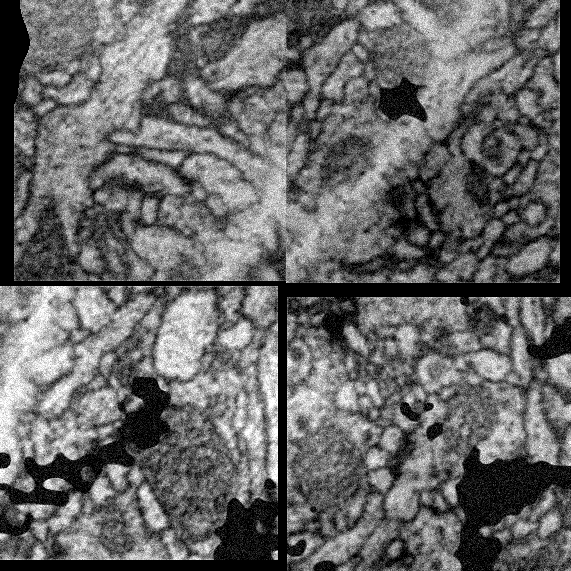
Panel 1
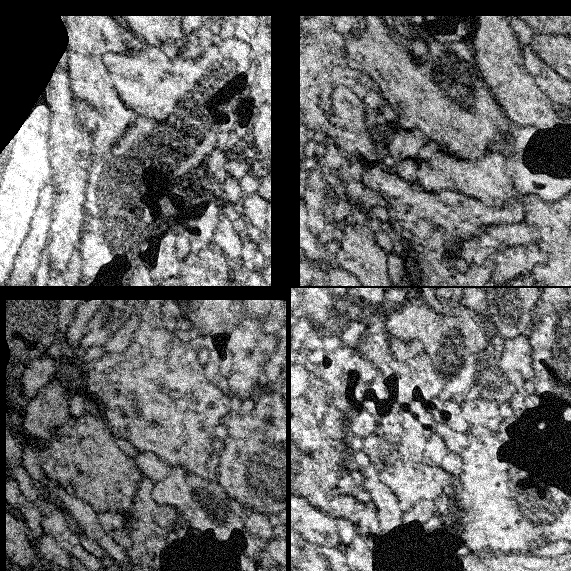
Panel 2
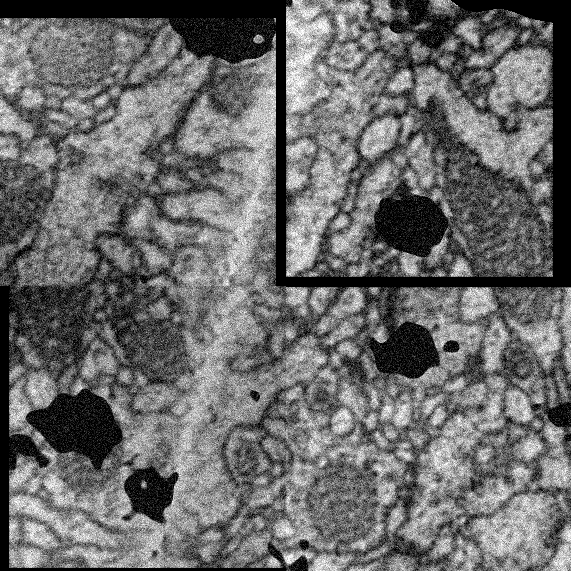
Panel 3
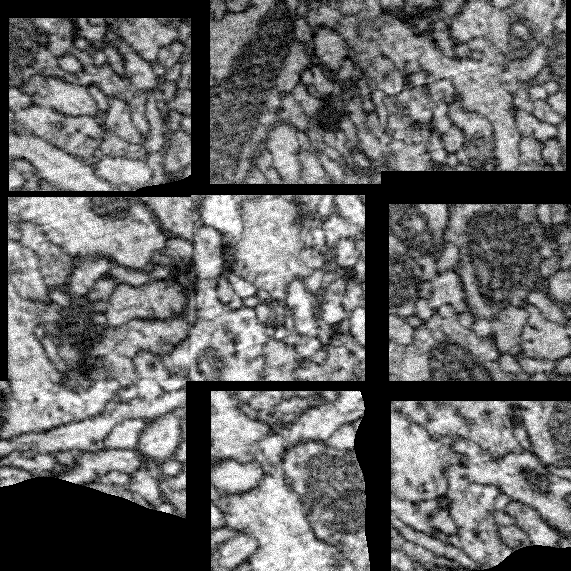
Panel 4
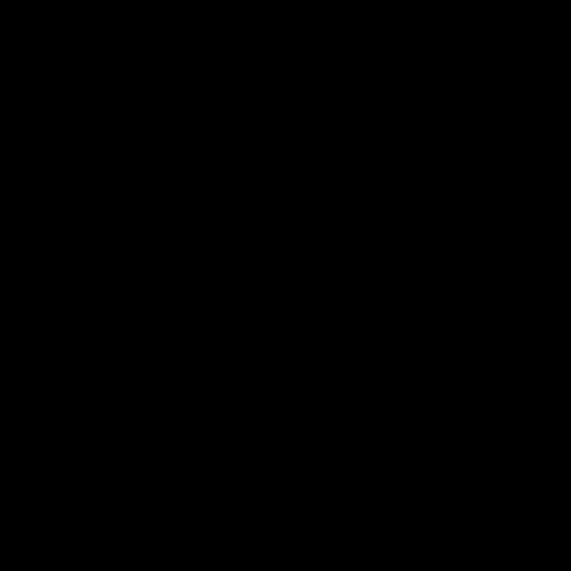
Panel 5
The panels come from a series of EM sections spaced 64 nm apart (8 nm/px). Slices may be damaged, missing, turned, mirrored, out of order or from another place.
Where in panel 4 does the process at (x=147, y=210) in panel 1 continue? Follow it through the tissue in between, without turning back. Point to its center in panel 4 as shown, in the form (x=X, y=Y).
(x=184, y=358)

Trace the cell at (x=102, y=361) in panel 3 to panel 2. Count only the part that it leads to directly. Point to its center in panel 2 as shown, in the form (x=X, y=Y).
(x=517, y=355)

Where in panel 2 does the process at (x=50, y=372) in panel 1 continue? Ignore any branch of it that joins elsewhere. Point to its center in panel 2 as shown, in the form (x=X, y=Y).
(x=265, y=132)

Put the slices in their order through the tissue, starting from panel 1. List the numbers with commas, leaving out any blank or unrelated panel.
1, 3, 4, 2

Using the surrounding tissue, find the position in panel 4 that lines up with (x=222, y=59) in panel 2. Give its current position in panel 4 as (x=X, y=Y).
(x=270, y=3)

